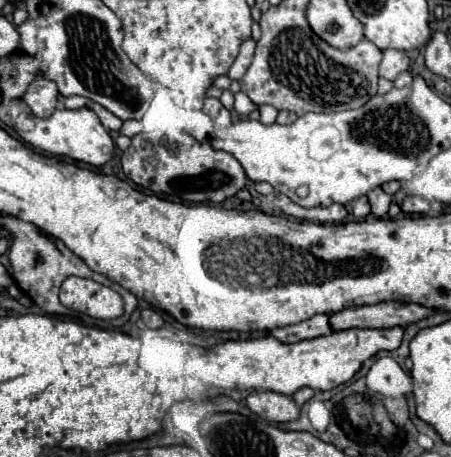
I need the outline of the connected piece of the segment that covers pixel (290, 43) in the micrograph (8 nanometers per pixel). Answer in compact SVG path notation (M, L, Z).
M276 7L262 13L260 27L262 37L256 45L256 55L246 75L240 79L242 91L254 103L266 103L304 115L308 111L332 113L358 109L376 95L382 51L372 41L362 39L356 47L346 51L334 49L312 33L306 13L276 13Z

